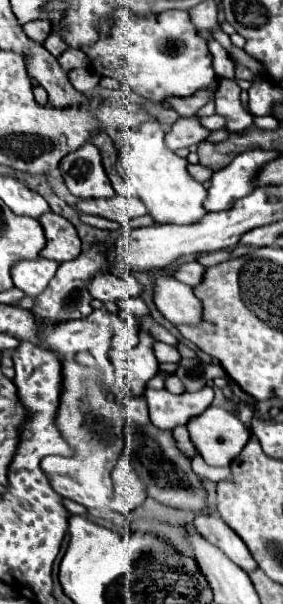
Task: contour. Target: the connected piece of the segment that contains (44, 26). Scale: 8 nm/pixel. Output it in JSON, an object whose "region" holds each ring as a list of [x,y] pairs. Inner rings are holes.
{"region":[[[36,19],[36,21],[30,21],[24,25],[24,31],[30,39],[38,41],[38,43],[44,43],[44,39],[50,35],[50,23],[48,21],[42,21],[42,19]]]}

